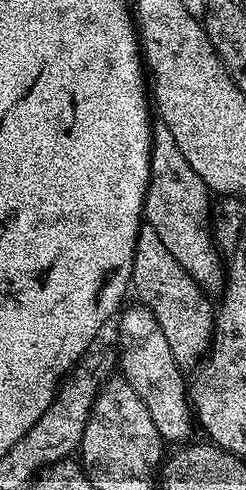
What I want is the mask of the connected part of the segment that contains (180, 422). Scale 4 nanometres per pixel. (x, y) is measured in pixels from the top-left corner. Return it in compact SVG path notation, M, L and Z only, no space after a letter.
M139 303L130 305L119 314L120 326L116 329L116 337L120 340L119 372L128 380L130 387L134 387L134 391L138 391L138 399L142 399L142 403L146 403L146 411L150 411L150 419L154 419L154 427L158 427L160 436L164 438L165 442L187 442L191 438L188 436L191 435L192 429L194 430L194 414L190 408L190 389L186 384L185 374L170 351L170 343L166 343L166 335L162 335L162 327L158 327L158 319L154 319L154 315L145 305Z

